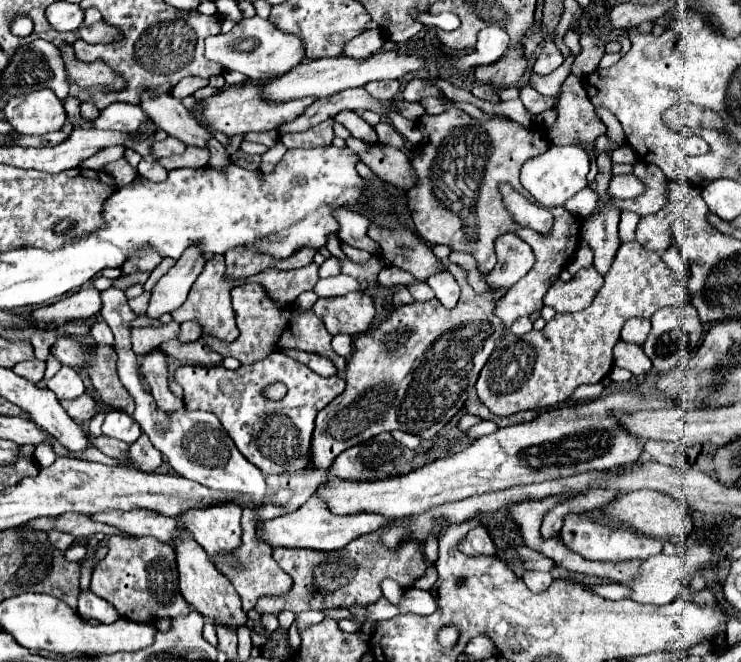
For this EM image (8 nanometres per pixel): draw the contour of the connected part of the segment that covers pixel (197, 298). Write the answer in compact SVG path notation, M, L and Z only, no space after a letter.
M221 255L221 259L219 257L209 259L203 273L193 283L185 305L181 305L177 311L173 311L171 317L177 323L183 323L187 319L197 319L203 325L203 333L213 333L221 339L233 341L237 337L237 327L235 327L233 307L231 307L231 293L229 293L231 285L233 285L233 281L229 281L229 277L225 275L225 257Z

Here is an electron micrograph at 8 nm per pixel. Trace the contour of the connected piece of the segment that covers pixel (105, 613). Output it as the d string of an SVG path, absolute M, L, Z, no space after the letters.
M79 593L79 615L83 621L97 619L99 623L113 623L119 619L119 613L95 593Z

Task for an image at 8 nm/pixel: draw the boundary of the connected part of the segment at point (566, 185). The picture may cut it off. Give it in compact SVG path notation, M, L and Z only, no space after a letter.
M551 145L543 155L529 159L521 167L521 185L541 203L543 207L563 207L567 199L587 187L589 155L581 147Z

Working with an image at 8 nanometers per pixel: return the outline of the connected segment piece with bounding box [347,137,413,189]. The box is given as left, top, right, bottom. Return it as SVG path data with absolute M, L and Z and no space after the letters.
M355 137L347 139L347 147L353 149L361 161L383 181L401 189L409 189L413 185L413 169L409 157L401 149L395 149L381 141L369 143Z

